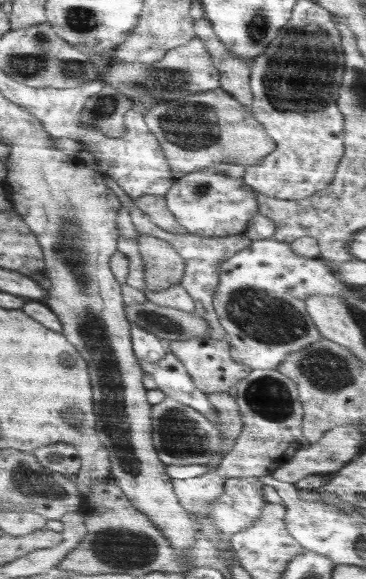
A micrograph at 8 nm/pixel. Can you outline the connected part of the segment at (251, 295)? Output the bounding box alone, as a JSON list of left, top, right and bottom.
[213,237,350,370]

